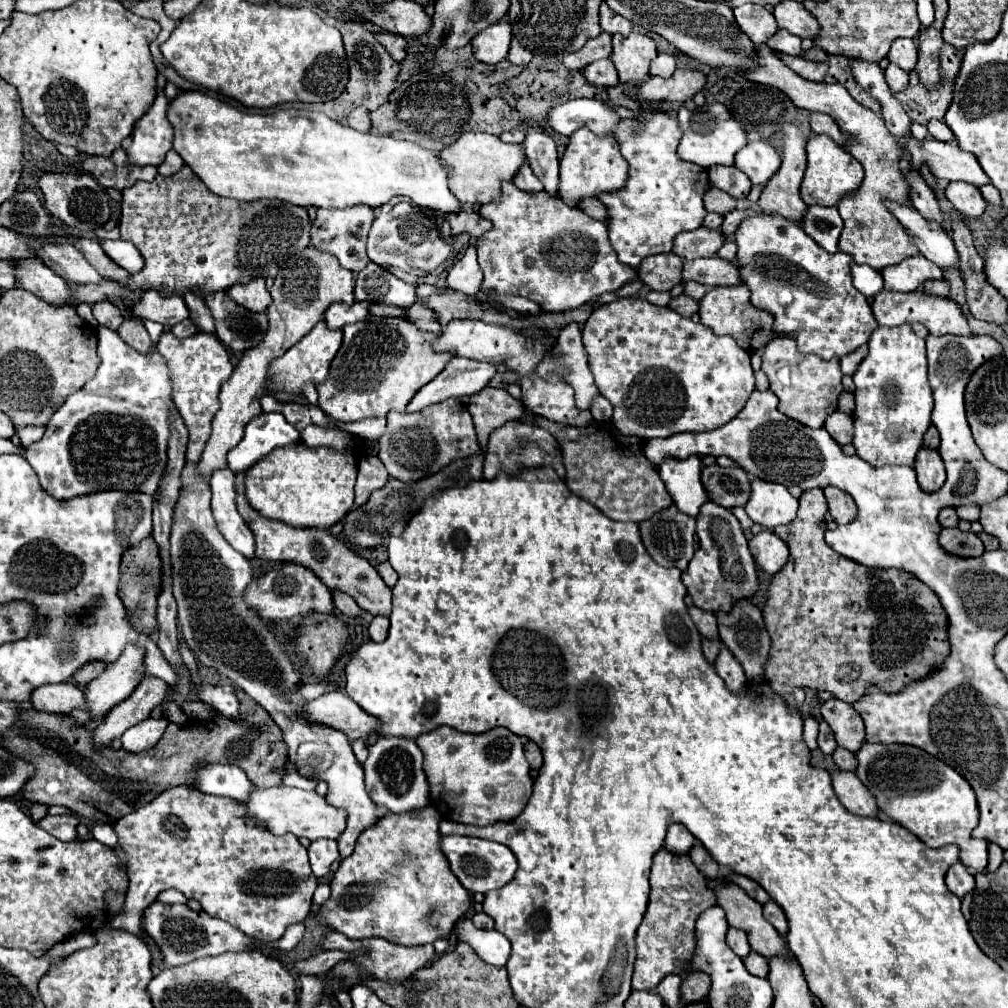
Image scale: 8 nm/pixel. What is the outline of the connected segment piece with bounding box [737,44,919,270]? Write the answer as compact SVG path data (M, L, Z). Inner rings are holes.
M767 44L757 46L757 66L753 70L737 70L737 72L751 82L779 88L793 100L797 108L829 114L839 124L841 132L851 136L851 142L847 144L847 152L861 162L865 170L865 178L861 188L853 192L849 198L843 198L837 206L845 222L839 238L839 250L851 254L857 264L869 264L875 270L883 270L885 266L899 264L907 256L919 254L909 234L899 226L897 218L883 204L885 198L895 202L909 202L909 190L907 190L909 184L899 168L899 158L903 154L903 148L889 134L889 130L883 124L883 118L873 114L873 110L857 104L841 84L825 84L825 82L819 84L819 82L801 78Z

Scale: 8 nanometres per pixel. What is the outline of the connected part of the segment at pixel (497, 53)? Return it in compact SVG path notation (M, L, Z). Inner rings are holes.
M497 22L483 32L479 32L473 40L473 54L479 62L485 64L497 64L507 58L511 42L511 26L507 22Z

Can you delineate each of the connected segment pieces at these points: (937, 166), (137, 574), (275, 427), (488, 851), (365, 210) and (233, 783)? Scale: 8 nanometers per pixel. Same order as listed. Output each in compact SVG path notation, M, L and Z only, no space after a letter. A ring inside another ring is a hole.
M909 136L907 150L913 156L915 168L927 164L929 170L937 174L937 178L961 180L977 188L989 184L989 178L985 178L985 172L981 170L977 158L961 150L955 142L939 142L931 136L927 136L925 142L917 142L913 136Z
M153 536L125 550L121 568L123 570L121 570L117 596L121 598L127 610L127 620L137 634L151 636L157 630L157 618L155 618L157 616L157 594L161 594L161 558L159 558L157 544L153 542Z
M279 412L261 414L253 418L253 422L249 422L239 446L235 446L227 454L227 466L233 472L247 470L263 456L267 456L271 450L293 444L297 440L299 432L285 420L283 414Z
M443 836L441 838L441 848L451 864L453 874L459 878L463 888L469 892L489 892L495 888L505 886L507 882L513 880L517 872L517 858L515 854L497 842L483 840L483 838L469 838L469 836Z
M349 206L345 210L319 208L313 220L313 228L311 228L311 244L319 250L335 254L343 268L351 272L359 272L369 264L365 242L367 242L367 234L369 234L373 218L375 218L375 210L369 206Z
M229 764L201 766L193 774L193 778L195 778L193 786L197 790L215 796L229 796L239 802L245 802L245 798L249 798L249 790L253 790L253 784L247 780L245 772Z

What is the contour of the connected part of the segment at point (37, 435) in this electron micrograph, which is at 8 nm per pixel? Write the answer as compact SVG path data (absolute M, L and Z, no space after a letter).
M25 426L25 428L19 428L17 430L17 436L21 438L23 444L33 444L37 440L41 440L45 428L43 426Z

